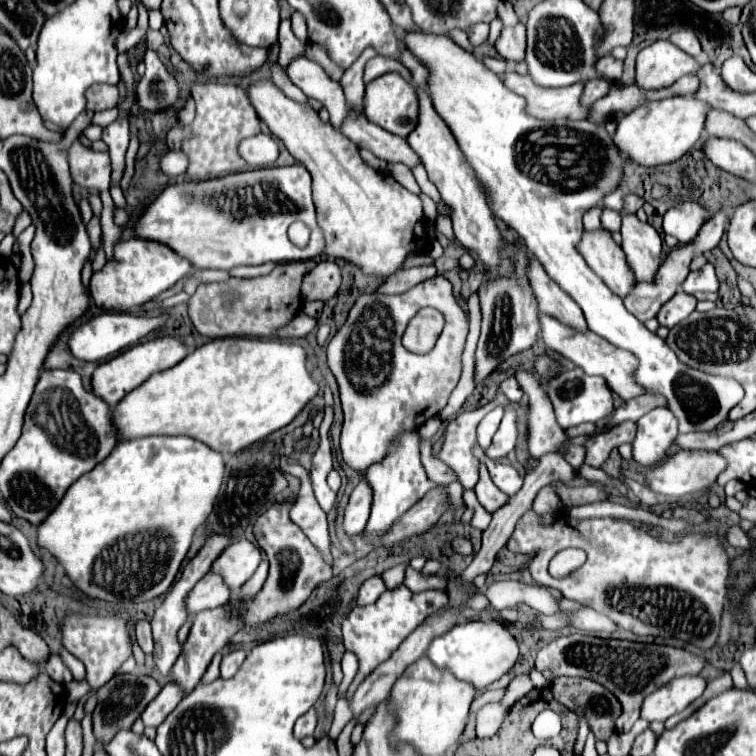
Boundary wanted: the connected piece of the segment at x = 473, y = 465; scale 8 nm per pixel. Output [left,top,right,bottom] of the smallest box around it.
[438,392,510,484]

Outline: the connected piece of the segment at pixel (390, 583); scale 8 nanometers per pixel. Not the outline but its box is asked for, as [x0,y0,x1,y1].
[382,564,406,590]

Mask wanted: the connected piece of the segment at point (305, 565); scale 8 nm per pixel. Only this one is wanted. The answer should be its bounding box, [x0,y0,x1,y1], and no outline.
[244,500,332,626]

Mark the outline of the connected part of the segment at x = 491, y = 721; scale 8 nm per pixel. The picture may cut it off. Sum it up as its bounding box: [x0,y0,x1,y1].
[476,702,510,738]

